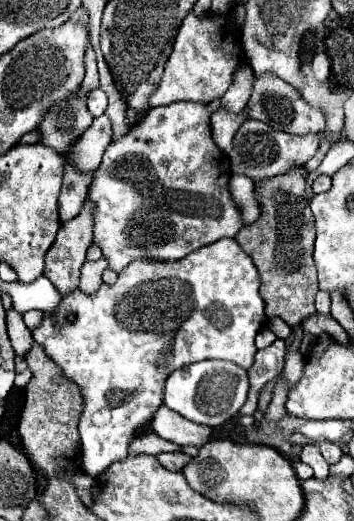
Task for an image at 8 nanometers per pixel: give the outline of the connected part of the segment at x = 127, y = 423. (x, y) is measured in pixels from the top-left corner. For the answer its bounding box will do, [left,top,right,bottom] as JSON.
[32,238,266,478]

